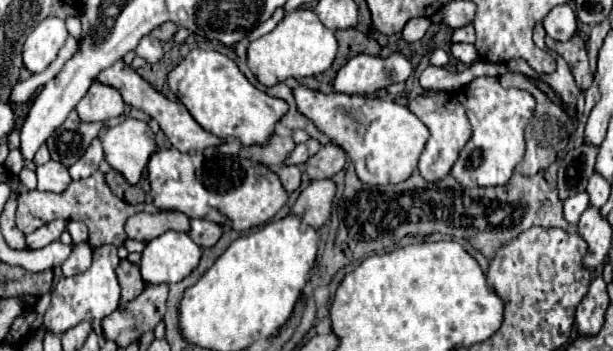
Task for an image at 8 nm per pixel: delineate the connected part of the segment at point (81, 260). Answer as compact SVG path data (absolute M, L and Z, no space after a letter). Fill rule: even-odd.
M80 244L72 250L70 258L62 264L62 272L64 276L74 276L88 270L90 264L92 264L92 248L88 244Z

